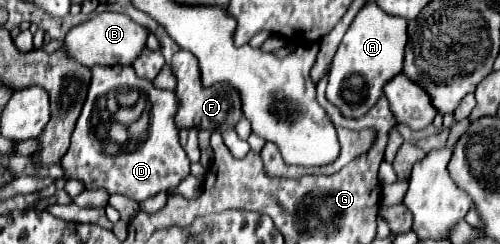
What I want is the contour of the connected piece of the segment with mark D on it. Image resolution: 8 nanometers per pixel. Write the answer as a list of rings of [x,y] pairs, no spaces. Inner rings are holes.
[[[131,65],[93,67],[87,99],[85,99],[81,117],[77,119],[75,131],[71,135],[71,147],[61,159],[65,177],[81,181],[87,189],[105,189],[107,193],[121,193],[139,203],[153,197],[159,191],[175,189],[189,175],[189,165],[191,165],[191,161],[187,159],[187,153],[183,151],[183,147],[179,143],[179,127],[175,125],[177,109],[179,109],[179,101],[175,99],[175,91],[157,89],[153,85],[153,81],[135,75],[135,69]],[[123,87],[141,89],[147,95],[149,105],[151,105],[149,133],[147,133],[147,139],[135,151],[127,151],[123,155],[105,155],[101,149],[101,141],[91,127],[93,103],[97,97],[107,95],[111,89],[123,89]]]

